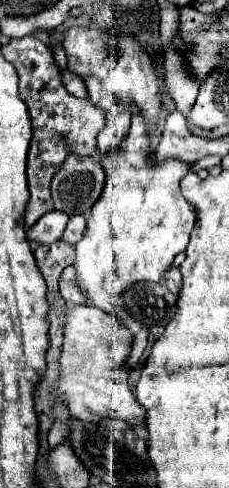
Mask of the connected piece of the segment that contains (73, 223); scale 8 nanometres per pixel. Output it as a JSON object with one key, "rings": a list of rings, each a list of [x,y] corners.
{"rings":[[[83,214],[81,216],[71,216],[61,240],[63,242],[69,242],[69,244],[77,244],[81,240],[83,232],[85,232],[85,224],[87,224],[87,220],[85,220]]]}

